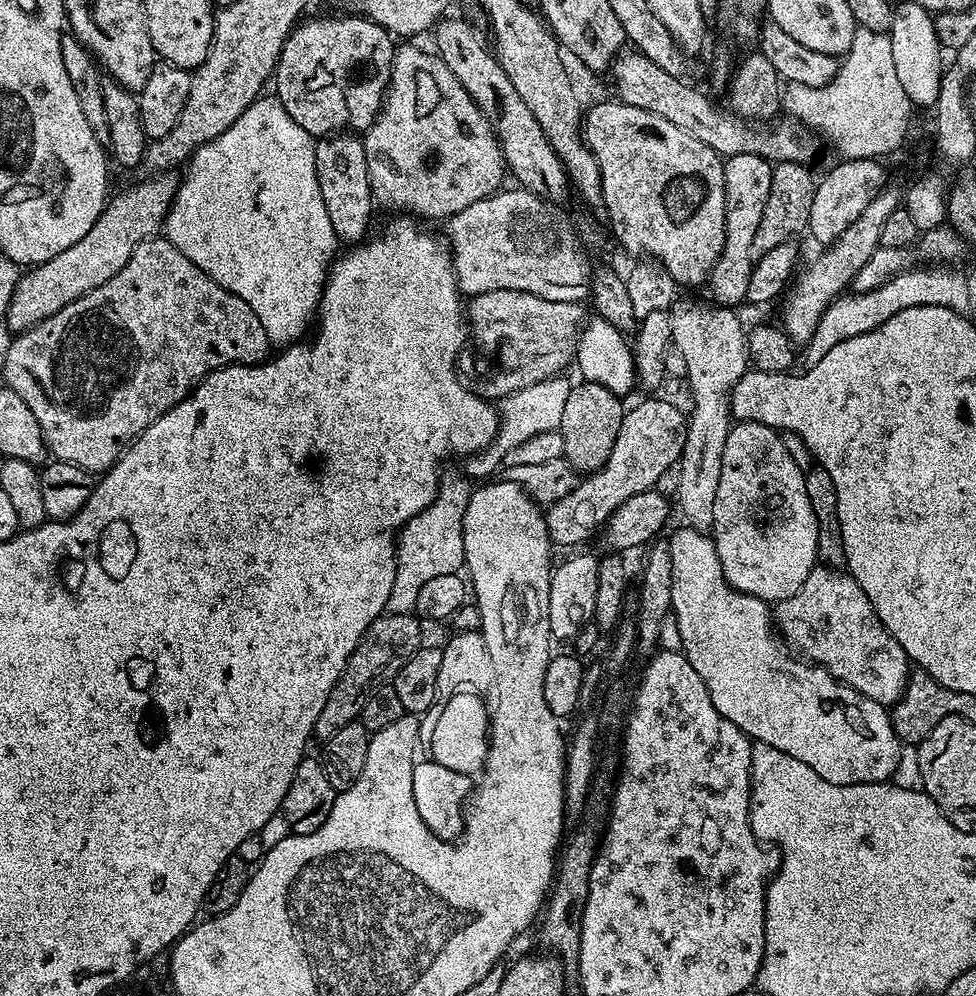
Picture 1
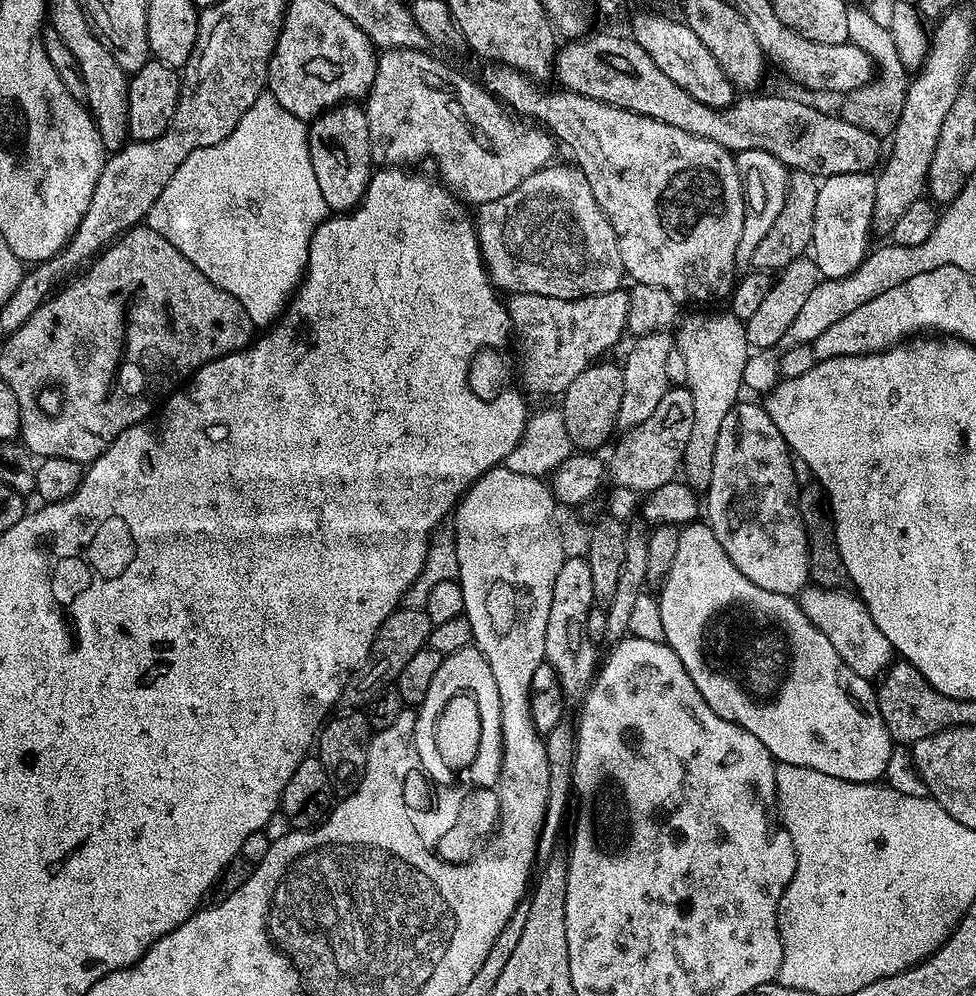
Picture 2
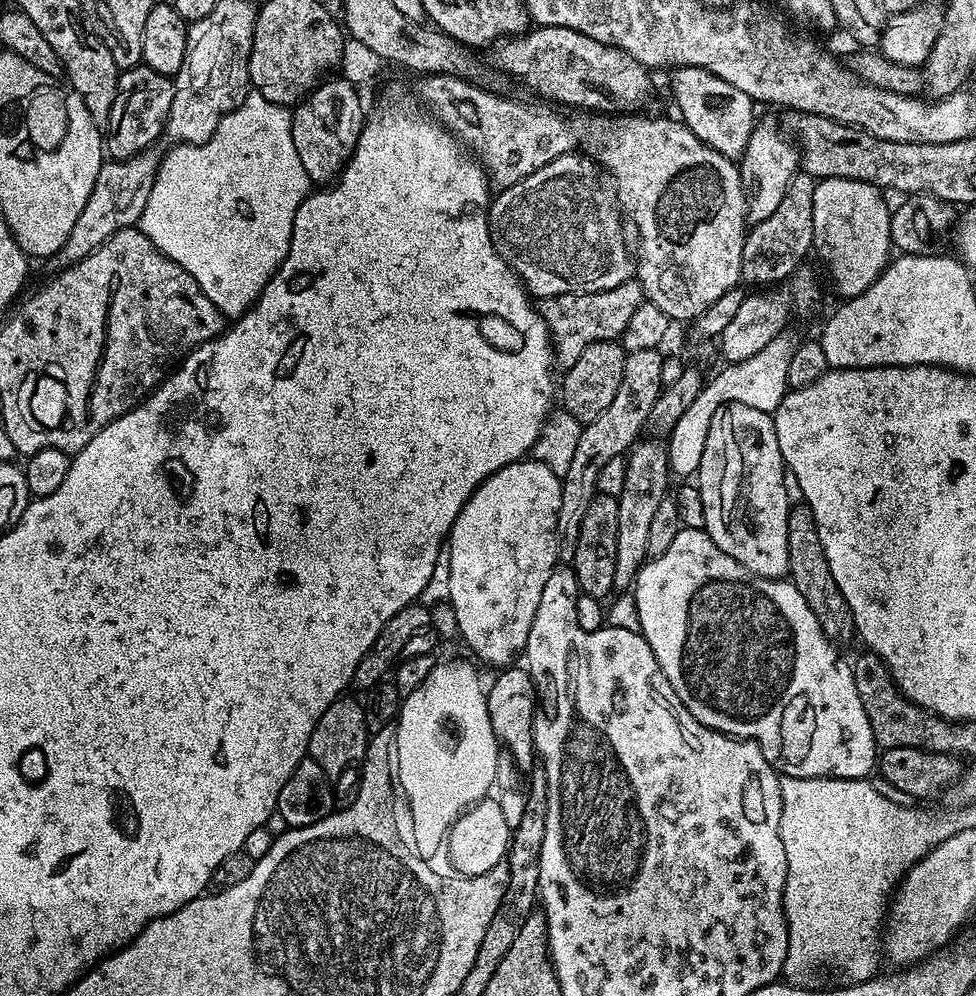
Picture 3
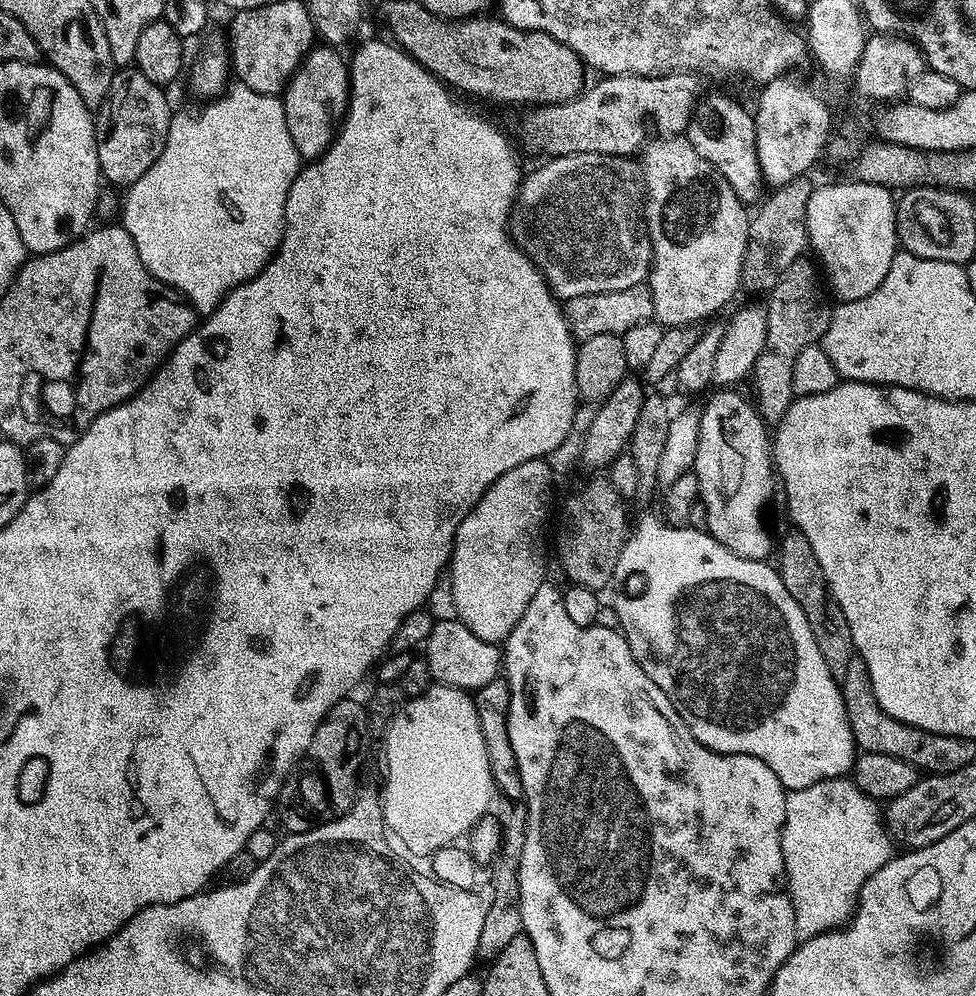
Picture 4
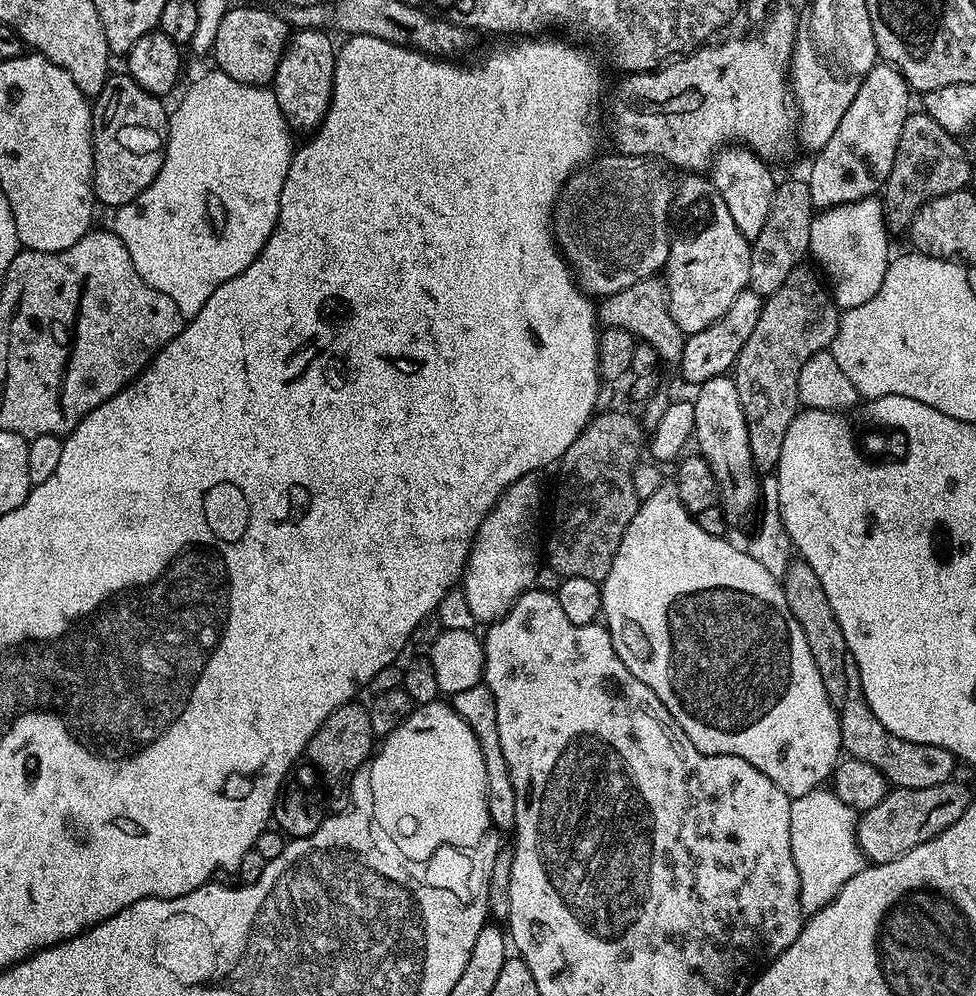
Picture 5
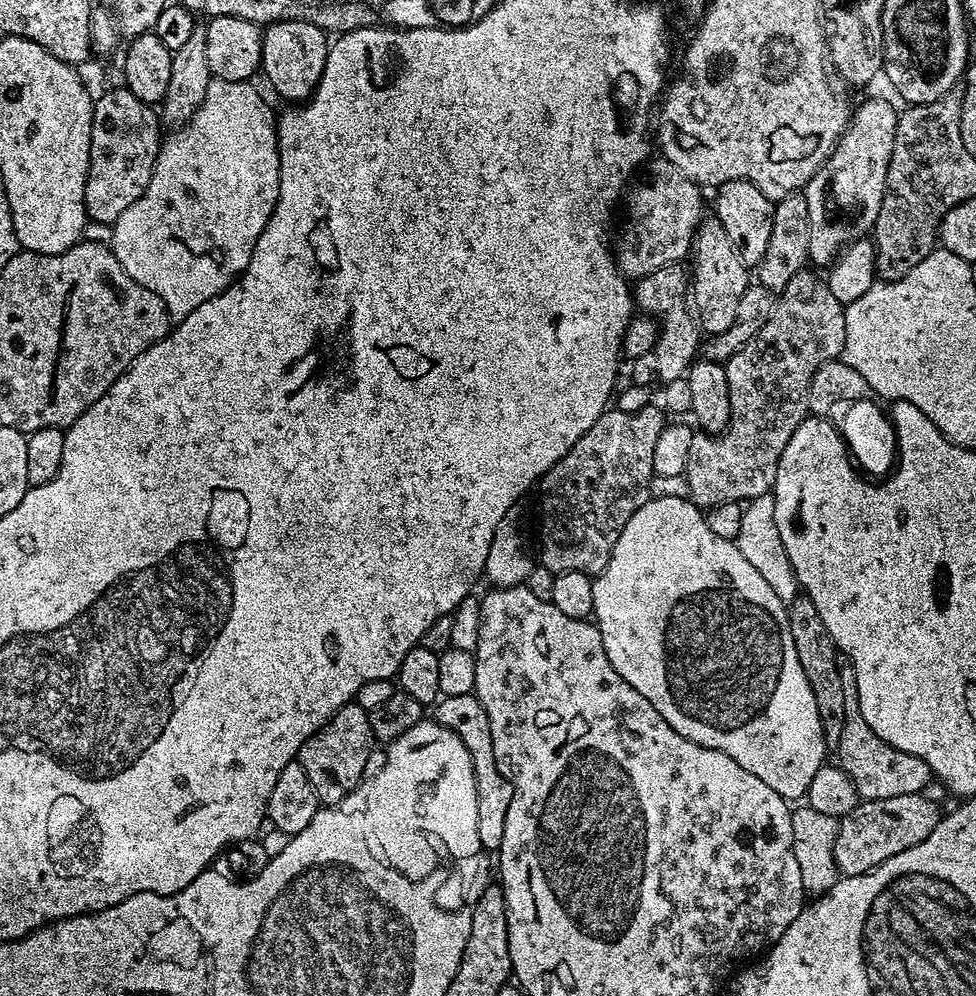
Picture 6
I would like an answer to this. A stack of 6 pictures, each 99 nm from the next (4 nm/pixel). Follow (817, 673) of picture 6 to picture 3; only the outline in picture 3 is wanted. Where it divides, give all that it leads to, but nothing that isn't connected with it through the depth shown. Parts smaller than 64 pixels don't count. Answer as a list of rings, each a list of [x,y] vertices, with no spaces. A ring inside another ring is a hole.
[[[806,506],[789,507],[788,521],[786,522],[786,554],[788,555],[787,579],[806,598],[806,606],[814,610],[818,618],[818,626],[827,634],[829,640],[853,639],[852,611],[848,603],[842,598],[834,578],[830,574],[830,566],[826,562],[826,554],[822,554],[822,542],[818,542],[818,530],[814,522],[814,514]]]

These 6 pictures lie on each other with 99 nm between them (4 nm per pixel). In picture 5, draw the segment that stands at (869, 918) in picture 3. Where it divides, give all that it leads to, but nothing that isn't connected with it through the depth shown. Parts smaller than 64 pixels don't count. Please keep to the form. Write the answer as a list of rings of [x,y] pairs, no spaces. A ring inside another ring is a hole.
[[[817,790],[805,796],[795,797],[790,806],[790,850],[794,858],[794,866],[798,866],[800,910],[805,914],[822,910],[831,900],[836,899],[840,887],[850,882],[850,878],[854,878],[854,874],[858,874],[866,864],[866,857],[856,841],[858,823],[856,809],[846,806],[846,802],[842,802],[842,798],[838,798],[835,791],[824,791]]]

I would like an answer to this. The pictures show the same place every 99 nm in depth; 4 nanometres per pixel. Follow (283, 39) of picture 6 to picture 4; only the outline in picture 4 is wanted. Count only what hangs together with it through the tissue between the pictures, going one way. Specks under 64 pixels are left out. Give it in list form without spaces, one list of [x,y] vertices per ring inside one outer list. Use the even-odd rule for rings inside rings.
[[[314,46],[304,55],[304,61],[296,68],[284,86],[282,99],[286,114],[286,130],[290,130],[290,142],[298,150],[301,161],[311,162],[321,156],[333,140],[348,111],[349,61],[339,56],[332,46]]]

